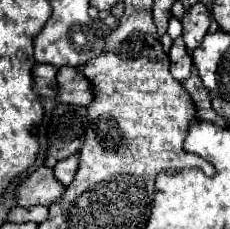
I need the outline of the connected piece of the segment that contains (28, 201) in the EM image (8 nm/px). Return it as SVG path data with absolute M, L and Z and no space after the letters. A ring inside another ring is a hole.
M38 167L34 173L24 177L16 187L16 203L20 207L34 207L34 205L52 205L64 193L64 185L60 185L48 167Z

